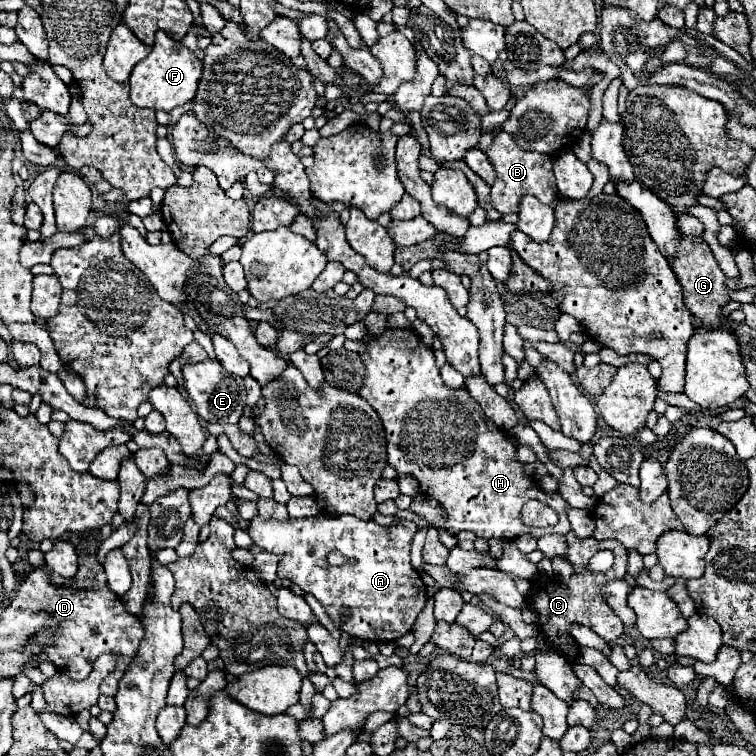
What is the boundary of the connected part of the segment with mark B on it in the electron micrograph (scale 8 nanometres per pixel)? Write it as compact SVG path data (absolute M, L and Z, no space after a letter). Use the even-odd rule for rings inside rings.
M499 132L493 138L493 144L485 150L485 154L489 156L495 172L497 172L497 180L495 186L491 190L491 204L497 212L501 214L513 214L519 208L521 196L525 194L533 194L535 198L539 198L541 202L549 204L557 198L557 188L555 188L555 176L553 176L553 168L551 168L551 158L539 152L525 152L517 146L517 142L513 140L511 134L507 132Z

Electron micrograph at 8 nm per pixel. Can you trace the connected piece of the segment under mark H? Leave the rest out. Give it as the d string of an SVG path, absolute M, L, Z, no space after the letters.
M387 328L383 334L365 334L361 338L367 348L359 352L365 364L365 378L359 396L367 400L379 414L385 438L387 438L387 464L397 470L397 476L409 474L419 482L421 492L433 496L445 510L447 522L445 530L455 536L461 530L469 530L479 538L501 538L513 540L521 534L531 534L535 538L545 534L567 534L571 528L529 528L521 522L521 508L527 500L539 500L559 514L557 526L569 526L565 508L567 502L555 492L553 496L539 490L533 478L523 476L521 462L513 460L515 444L483 414L481 406L469 396L465 388L453 390L443 384L439 368L435 366L435 356L429 346L409 328Z

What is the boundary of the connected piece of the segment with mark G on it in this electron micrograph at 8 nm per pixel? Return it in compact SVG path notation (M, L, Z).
M681 234L677 252L669 258L669 266L683 288L683 300L685 300L685 306L691 310L691 314L701 318L709 326L715 326L719 320L723 320L719 316L719 310L721 310L721 306L727 304L729 290L725 288L725 274L717 266L715 258L711 254L711 248L705 244L705 240L699 236Z

